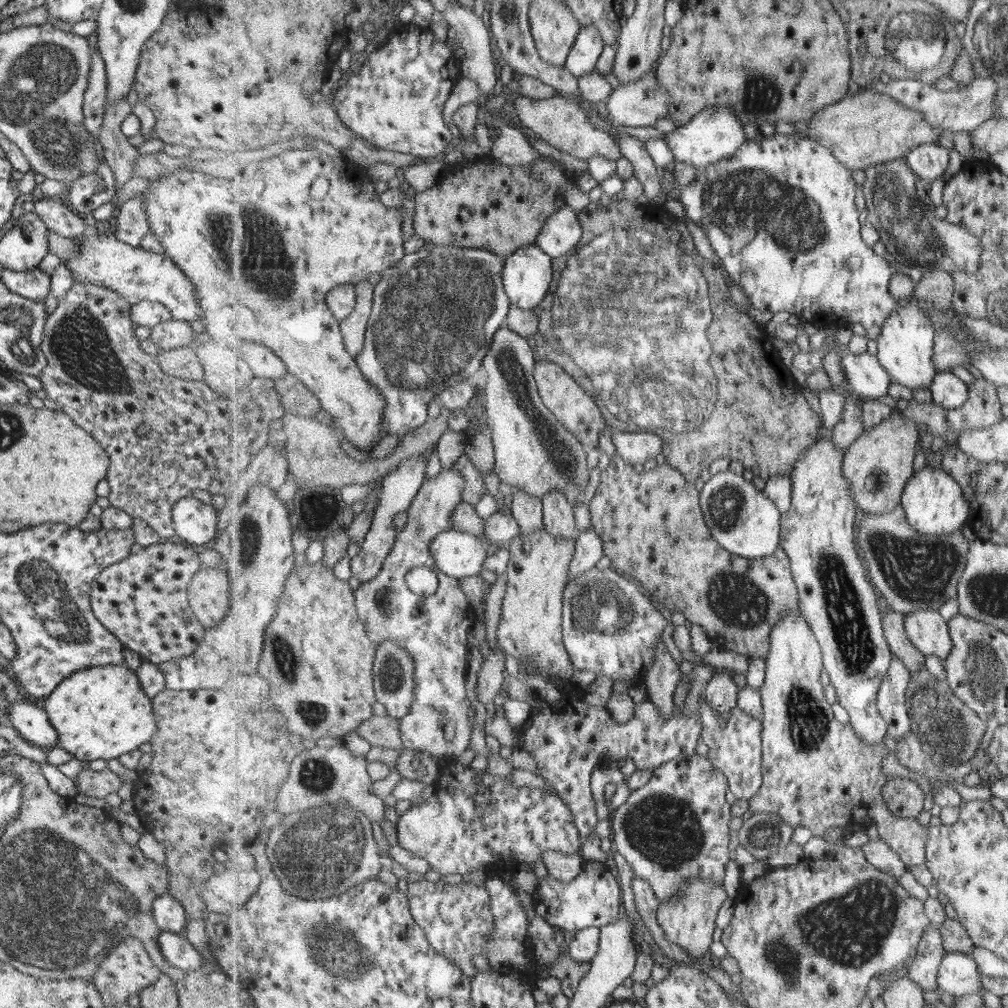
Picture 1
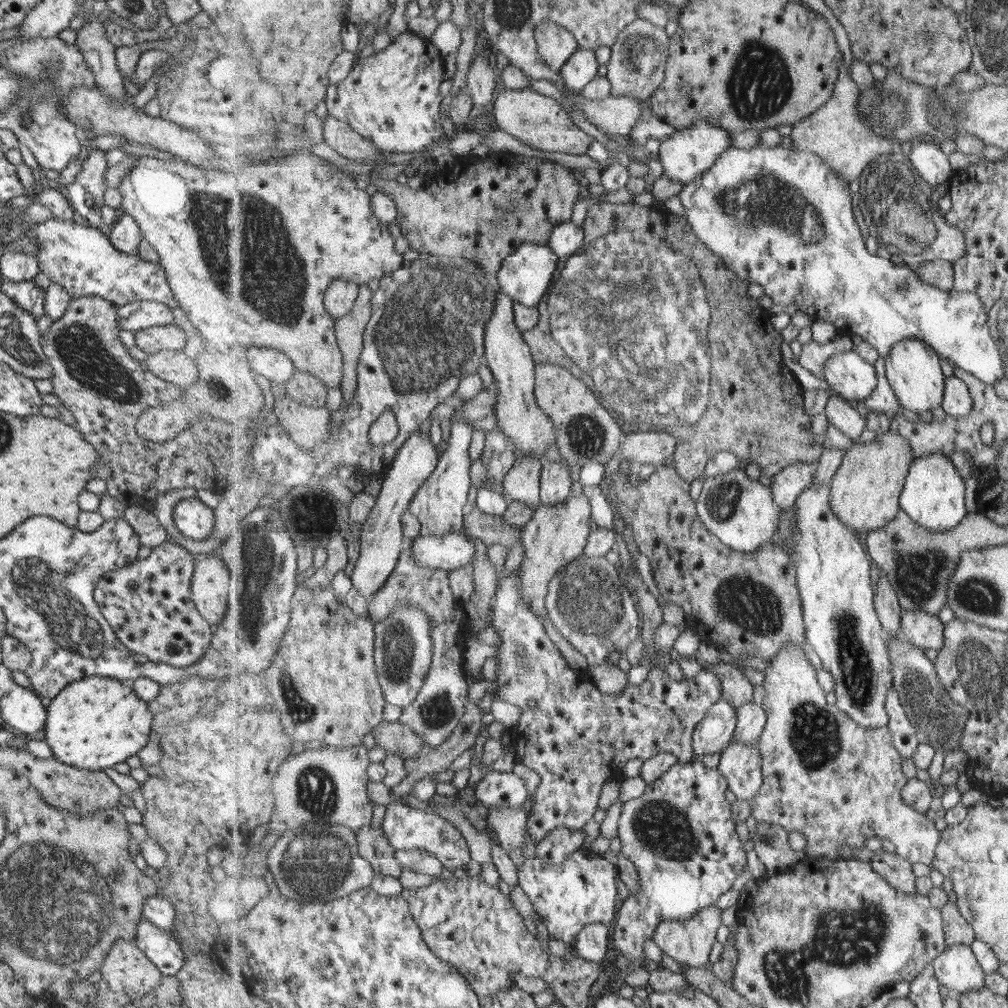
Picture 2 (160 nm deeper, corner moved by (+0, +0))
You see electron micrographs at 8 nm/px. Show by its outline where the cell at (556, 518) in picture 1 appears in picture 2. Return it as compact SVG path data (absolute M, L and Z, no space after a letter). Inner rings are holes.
M545 462L540 481L540 499L543 505L556 505L571 496L571 478L567 464Z

